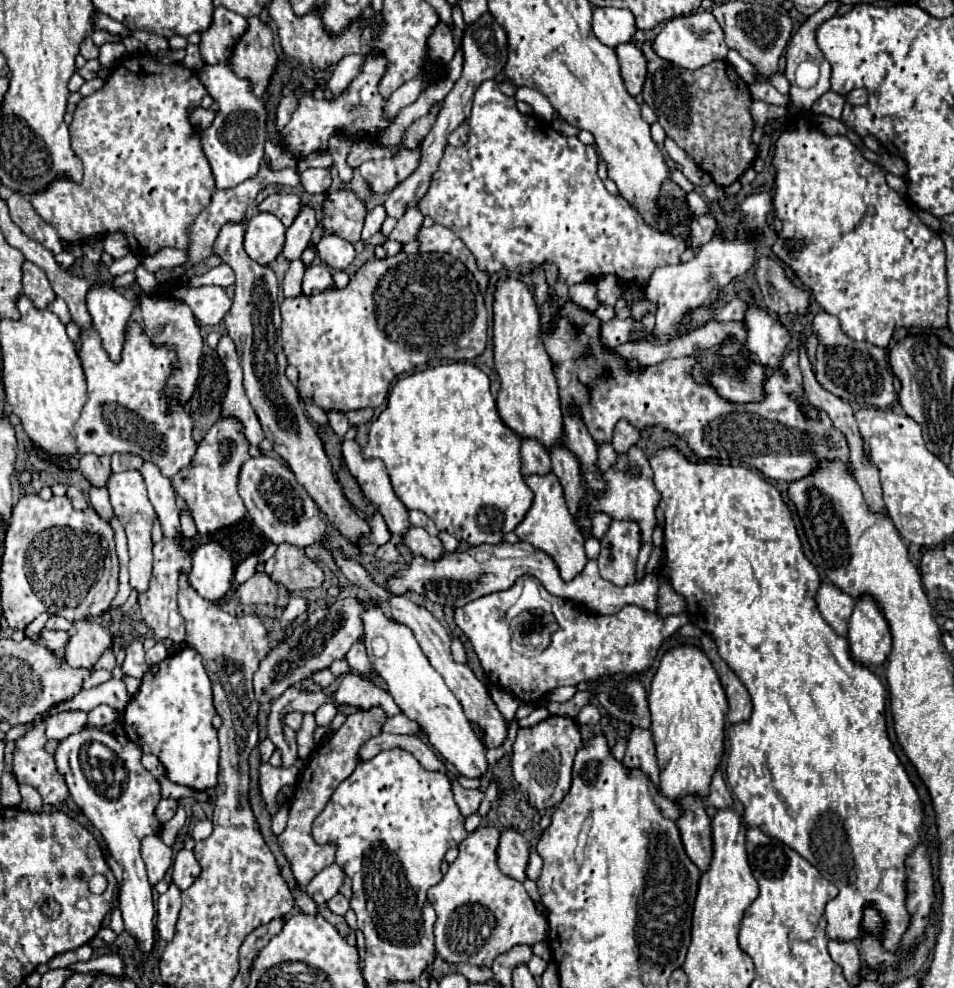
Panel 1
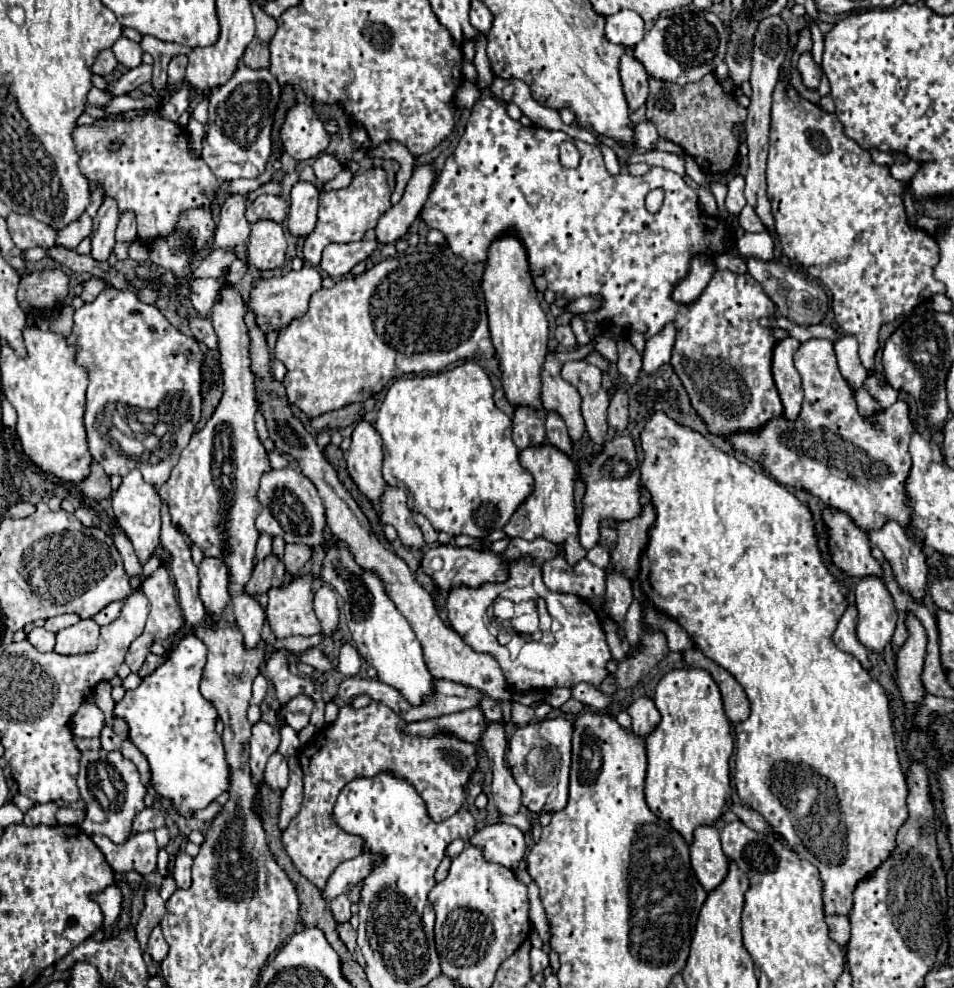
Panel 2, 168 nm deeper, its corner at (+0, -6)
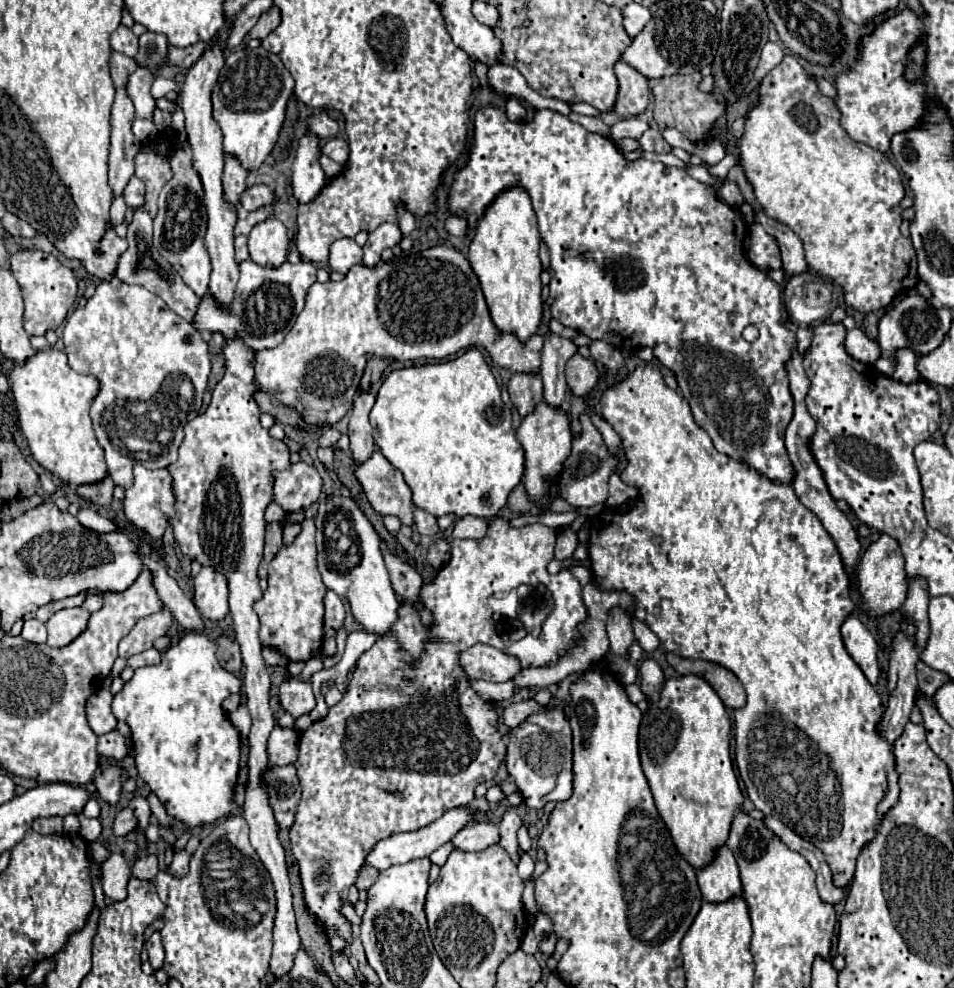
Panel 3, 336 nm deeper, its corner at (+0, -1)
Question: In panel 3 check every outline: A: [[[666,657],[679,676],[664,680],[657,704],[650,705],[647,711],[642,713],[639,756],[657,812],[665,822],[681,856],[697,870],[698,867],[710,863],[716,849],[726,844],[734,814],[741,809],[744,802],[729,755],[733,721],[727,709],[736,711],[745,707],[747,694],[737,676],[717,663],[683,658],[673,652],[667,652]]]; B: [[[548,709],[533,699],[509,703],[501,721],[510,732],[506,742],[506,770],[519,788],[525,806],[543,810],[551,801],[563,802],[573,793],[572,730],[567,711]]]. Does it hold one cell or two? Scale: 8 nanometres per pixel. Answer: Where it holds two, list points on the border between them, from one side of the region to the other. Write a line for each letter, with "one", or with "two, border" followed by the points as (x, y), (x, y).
A: two, border (679, 675), (688, 673), (700, 674), (727, 708)
B: two, border (547, 709), (529, 714), (517, 726), (510, 729)

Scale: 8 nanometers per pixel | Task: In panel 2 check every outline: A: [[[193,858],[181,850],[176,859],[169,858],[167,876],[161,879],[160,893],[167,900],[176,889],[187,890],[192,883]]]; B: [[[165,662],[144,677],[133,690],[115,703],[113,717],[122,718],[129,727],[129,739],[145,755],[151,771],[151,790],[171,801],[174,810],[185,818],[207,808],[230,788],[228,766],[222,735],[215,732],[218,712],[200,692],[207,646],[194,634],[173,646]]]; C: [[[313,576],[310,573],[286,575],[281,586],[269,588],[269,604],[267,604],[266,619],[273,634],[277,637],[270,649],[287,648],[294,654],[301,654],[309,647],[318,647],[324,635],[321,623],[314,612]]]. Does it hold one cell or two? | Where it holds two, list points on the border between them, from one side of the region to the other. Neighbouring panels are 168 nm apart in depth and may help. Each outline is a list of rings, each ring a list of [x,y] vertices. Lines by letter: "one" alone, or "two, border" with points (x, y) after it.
A: two, border (175, 859), (172, 877), (177, 888)
B: one
C: two, border (321, 633), (319, 631), (309, 636), (290, 635), (284, 638), (277, 638)

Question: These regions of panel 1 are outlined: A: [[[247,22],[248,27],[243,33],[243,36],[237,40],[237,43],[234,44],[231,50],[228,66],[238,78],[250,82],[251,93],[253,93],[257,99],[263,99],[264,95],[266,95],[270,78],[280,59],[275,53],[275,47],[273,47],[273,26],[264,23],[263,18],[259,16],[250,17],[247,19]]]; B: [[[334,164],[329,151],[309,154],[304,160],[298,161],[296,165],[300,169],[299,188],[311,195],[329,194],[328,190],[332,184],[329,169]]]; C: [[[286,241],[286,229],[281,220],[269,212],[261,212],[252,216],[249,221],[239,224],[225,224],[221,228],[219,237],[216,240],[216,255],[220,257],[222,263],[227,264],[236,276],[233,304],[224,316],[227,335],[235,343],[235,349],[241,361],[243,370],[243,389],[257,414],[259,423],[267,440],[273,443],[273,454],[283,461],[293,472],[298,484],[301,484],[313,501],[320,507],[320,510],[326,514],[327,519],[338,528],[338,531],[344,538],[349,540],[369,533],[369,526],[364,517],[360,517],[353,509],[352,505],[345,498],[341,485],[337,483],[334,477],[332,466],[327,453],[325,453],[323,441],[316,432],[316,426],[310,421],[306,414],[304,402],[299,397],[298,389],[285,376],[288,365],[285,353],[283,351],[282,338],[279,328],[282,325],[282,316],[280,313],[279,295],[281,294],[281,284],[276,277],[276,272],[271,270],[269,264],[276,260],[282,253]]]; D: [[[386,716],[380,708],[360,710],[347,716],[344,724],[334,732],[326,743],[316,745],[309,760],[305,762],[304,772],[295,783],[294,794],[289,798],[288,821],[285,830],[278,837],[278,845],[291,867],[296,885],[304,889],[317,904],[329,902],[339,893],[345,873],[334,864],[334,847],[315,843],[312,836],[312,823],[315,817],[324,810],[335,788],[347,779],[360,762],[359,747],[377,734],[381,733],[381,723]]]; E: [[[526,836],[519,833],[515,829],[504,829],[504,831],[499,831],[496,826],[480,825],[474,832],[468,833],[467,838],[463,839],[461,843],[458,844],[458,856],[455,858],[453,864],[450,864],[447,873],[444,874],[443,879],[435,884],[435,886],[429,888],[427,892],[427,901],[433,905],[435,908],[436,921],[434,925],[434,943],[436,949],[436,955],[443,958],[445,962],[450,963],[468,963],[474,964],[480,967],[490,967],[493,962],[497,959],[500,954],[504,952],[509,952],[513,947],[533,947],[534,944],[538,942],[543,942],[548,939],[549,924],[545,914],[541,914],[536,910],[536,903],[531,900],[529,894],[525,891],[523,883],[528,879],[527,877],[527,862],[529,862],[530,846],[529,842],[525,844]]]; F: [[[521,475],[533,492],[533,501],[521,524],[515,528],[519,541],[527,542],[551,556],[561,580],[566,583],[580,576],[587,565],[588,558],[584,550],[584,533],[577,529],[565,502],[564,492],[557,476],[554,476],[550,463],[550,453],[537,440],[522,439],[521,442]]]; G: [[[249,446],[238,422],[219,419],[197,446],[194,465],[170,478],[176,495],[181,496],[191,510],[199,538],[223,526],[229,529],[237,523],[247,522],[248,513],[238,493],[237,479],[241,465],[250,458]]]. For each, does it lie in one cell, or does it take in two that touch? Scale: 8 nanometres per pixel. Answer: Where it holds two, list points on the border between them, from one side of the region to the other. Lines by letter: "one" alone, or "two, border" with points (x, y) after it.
A: one
B: two, border (328, 169), (326, 167), (307, 167), (300, 171)
C: two, border (245, 223), (242, 233), (244, 251), (251, 259), (268, 265)
D: two, border (333, 863), (321, 869), (304, 886), (304, 889)
E: two, border (501, 831), (496, 849), (497, 866), (510, 878), (522, 883)
F: two, border (551, 470), (545, 475), (531, 474), (524, 477)
G: one

